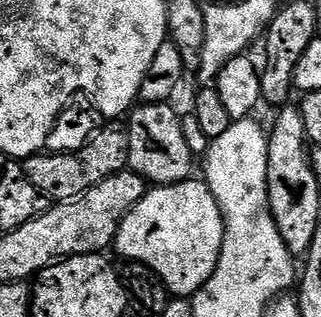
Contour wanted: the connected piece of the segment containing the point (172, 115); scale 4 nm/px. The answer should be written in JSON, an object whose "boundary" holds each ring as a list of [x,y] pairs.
{"boundary":[[[140,103],[131,110],[127,118],[129,121],[128,125],[126,124],[126,132],[130,139],[128,169],[156,187],[177,185],[180,181],[189,180],[193,176],[194,154],[190,151],[190,143],[186,143],[186,135],[182,131],[181,114],[176,114],[172,107],[168,103],[163,105]]]}

